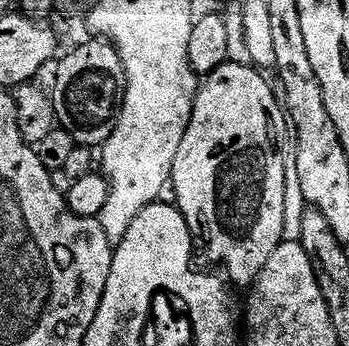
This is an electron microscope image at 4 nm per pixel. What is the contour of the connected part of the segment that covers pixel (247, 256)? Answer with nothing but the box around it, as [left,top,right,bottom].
[170,61,289,289]

